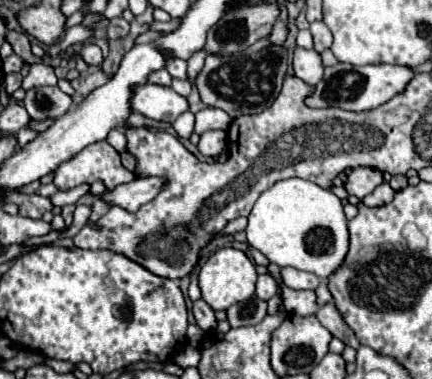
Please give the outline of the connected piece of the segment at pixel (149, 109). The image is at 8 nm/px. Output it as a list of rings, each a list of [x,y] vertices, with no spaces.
[[[147,83],[139,89],[135,89],[135,99],[133,99],[133,109],[149,119],[155,121],[167,121],[175,123],[175,119],[189,111],[189,103],[185,97],[175,93],[171,87],[161,87]]]

